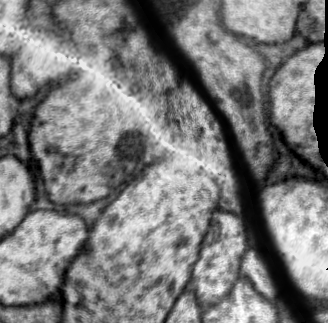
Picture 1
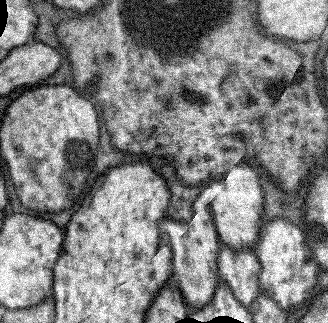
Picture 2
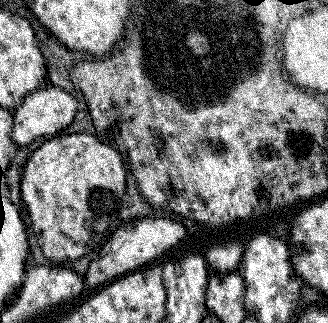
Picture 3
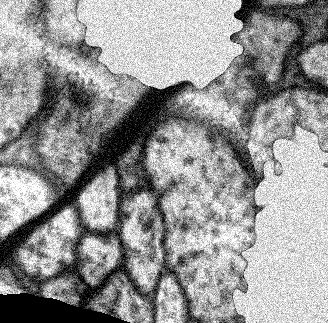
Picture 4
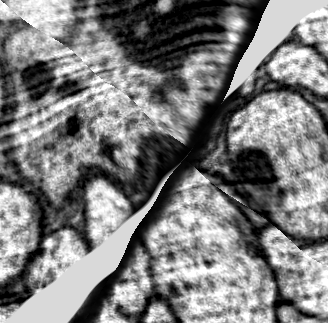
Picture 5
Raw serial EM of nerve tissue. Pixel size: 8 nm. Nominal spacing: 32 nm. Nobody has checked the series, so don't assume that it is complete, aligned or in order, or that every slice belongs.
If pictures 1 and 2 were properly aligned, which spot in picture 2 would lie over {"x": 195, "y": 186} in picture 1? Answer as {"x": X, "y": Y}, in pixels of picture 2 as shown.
{"x": 147, "y": 193}

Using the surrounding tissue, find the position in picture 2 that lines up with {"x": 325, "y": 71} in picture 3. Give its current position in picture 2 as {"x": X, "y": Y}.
{"x": 301, "y": 22}

